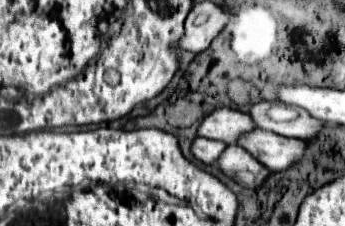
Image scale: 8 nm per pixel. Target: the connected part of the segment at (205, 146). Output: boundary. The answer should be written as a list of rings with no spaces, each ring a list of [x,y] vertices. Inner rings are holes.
[[[195,138],[195,140],[193,140],[193,146],[191,146],[191,154],[193,154],[199,162],[203,162],[203,164],[213,164],[213,162],[219,158],[219,154],[223,152],[225,146],[227,146],[227,144],[223,144],[223,142],[205,140],[205,138]]]

